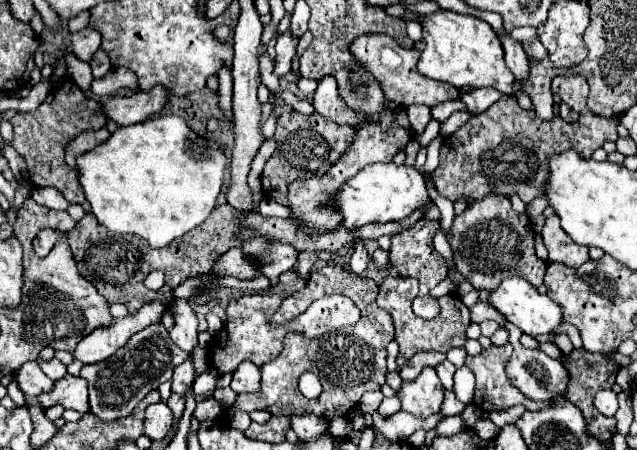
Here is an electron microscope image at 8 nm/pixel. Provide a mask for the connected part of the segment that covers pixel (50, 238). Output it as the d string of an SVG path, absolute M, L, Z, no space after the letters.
M42 229L38 233L38 237L34 239L34 251L38 257L46 257L50 253L50 249L54 247L54 243L62 237L60 231L54 231L54 229Z

